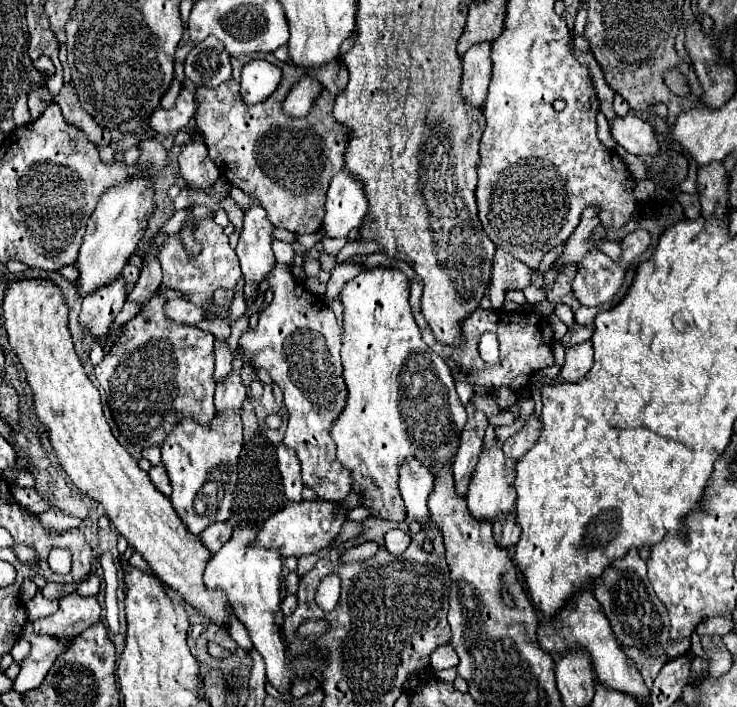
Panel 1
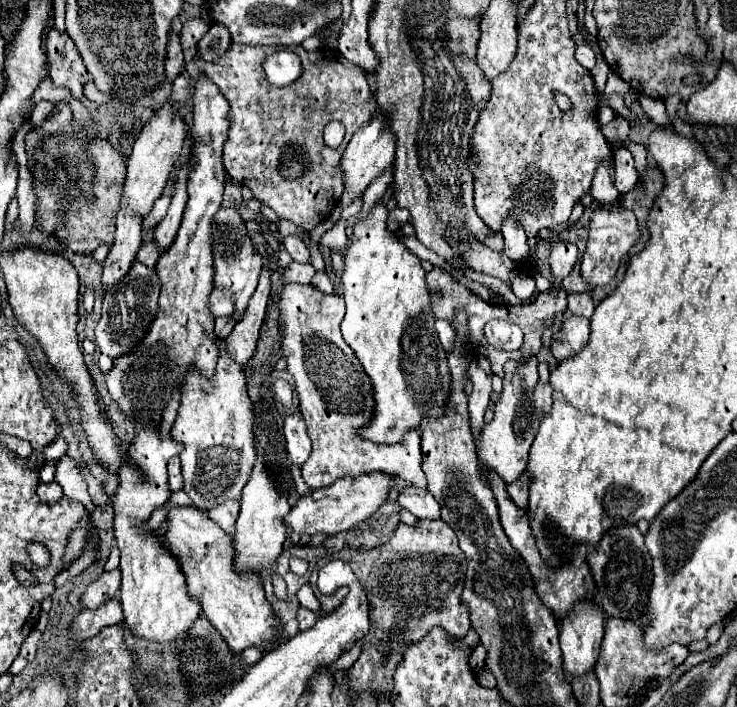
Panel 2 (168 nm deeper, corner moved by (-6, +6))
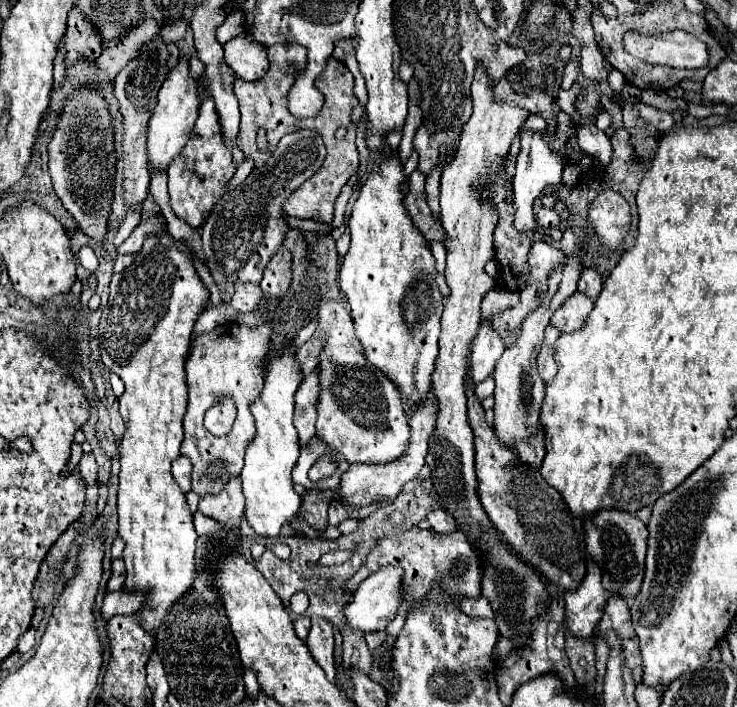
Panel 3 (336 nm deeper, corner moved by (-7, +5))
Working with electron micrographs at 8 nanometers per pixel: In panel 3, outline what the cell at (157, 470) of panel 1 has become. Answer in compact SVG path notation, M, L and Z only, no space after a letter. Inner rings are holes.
M179 457L177 461L173 461L173 479L177 481L177 485L181 487L183 493L189 493L191 491L191 465L189 465L189 459L185 457Z

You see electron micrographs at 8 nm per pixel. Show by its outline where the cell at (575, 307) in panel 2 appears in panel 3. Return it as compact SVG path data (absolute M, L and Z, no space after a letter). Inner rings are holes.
M583 269L581 279L579 279L579 291L583 295L589 295L589 299L597 299L603 289L601 275L595 269Z

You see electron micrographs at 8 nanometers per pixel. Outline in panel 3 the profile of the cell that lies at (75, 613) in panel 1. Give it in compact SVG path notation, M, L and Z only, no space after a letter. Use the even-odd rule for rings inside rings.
M115 559L111 567L111 579L107 581L107 593L109 591L119 591L125 581L125 563L123 559Z

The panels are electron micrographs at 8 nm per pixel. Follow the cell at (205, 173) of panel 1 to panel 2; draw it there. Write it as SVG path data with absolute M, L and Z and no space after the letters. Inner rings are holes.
M202 76L194 86L192 154L196 158L196 168L188 180L190 196L178 236L156 264L156 272L162 282L158 300L160 308L140 346L134 352L116 358L114 368L106 374L108 392L112 400L118 402L120 410L128 418L142 418L146 422L158 422L162 418L162 410L172 392L176 392L176 382L182 380L188 372L188 364L194 364L202 374L210 378L218 358L214 316L208 308L208 296L214 290L210 222L220 208L224 194L226 174L222 166L222 146L228 138L230 104L210 78Z

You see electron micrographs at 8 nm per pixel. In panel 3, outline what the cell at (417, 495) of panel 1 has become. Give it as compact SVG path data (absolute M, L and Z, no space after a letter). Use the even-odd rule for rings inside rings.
M331 299L321 303L317 331L325 333L317 365L321 379L321 391L315 405L317 437L333 451L341 453L349 465L385 465L397 461L405 455L409 443L409 423L397 387L365 359L363 347L355 339L349 311L341 303Z

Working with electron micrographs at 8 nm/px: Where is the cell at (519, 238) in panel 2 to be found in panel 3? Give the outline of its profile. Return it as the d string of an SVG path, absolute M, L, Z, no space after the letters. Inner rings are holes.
M525 133L521 139L521 153L517 157L517 173L513 177L513 209L515 209L515 227L519 231L535 229L533 217L533 201L541 195L541 191L549 185L561 185L563 159L553 153L553 149L541 141L541 133Z

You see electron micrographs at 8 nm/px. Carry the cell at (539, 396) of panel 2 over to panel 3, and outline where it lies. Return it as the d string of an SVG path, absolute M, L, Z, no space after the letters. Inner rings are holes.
M543 343L541 351L539 351L539 357L537 357L537 371L543 379L543 383L549 383L553 379L553 375L557 373L557 365L553 361L553 353L551 353L551 347L547 343Z

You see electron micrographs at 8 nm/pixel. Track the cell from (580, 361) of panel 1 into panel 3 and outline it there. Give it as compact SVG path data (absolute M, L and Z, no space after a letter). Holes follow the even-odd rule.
M575 291L551 317L551 325L559 329L559 333L573 333L579 331L589 313L593 311L593 301L579 291Z

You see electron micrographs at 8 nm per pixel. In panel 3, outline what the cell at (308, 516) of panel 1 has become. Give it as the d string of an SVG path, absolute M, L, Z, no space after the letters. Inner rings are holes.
M429 391L427 399L415 407L413 415L409 417L409 427L411 427L411 439L409 439L409 449L407 453L387 465L363 465L363 463L353 463L349 467L349 471L343 473L341 477L341 487L339 487L339 503L345 505L349 511L357 511L361 507L369 507L369 505L383 505L389 501L395 501L395 497L401 493L403 485L411 479L419 477L421 467L425 465L425 455L429 449L429 437L433 433L433 425L435 425L435 413L437 413L437 401L435 395Z

